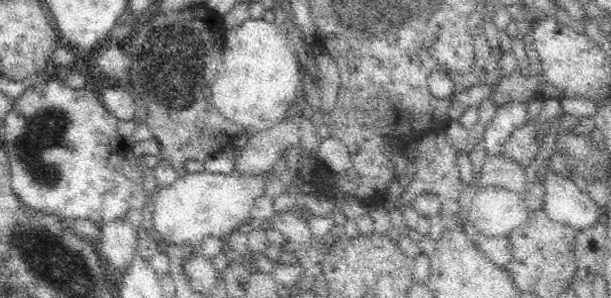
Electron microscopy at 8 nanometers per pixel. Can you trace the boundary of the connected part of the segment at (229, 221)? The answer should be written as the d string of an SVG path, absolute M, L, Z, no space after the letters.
M187 174L178 178L167 190L153 190L148 195L153 198L152 234L164 243L191 245L197 247L208 237L224 240L241 227L252 224L250 213L259 198L265 196L269 174Z

